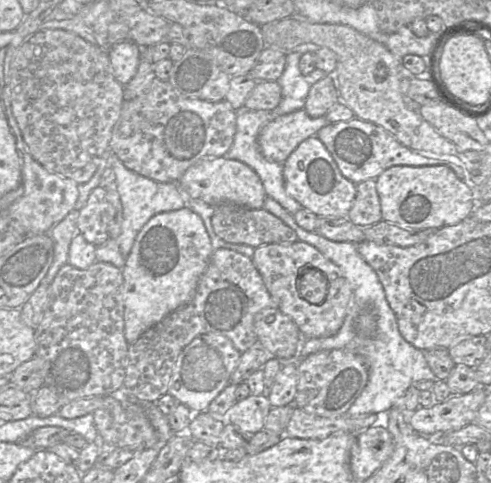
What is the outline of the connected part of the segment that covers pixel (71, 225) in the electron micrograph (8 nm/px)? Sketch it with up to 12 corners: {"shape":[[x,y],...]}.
{"shape":[[74,209],[49,231],[54,245],[50,269],[39,286],[51,284],[68,263],[78,233]]}

